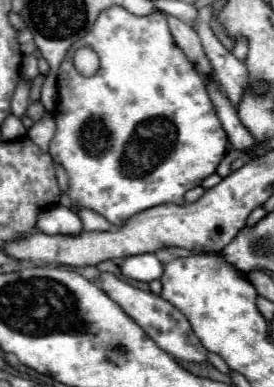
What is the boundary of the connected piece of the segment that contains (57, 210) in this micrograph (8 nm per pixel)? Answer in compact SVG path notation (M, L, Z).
M52 205L44 209L38 215L38 229L46 235L70 235L70 237L84 231L80 217L64 205Z

